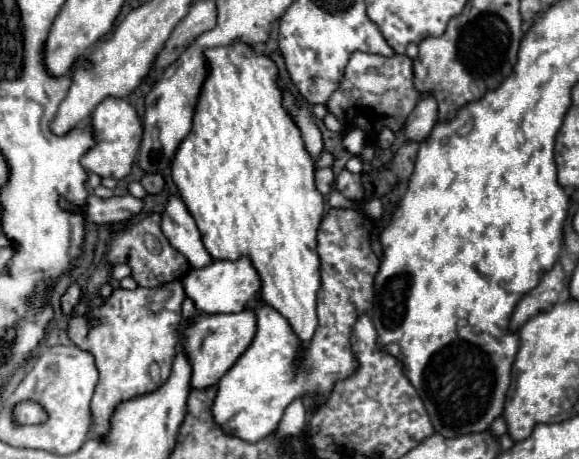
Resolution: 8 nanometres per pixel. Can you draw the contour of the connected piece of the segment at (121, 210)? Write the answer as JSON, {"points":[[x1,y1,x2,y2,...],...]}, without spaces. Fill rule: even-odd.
{"points":[[91,192,87,196,87,202,83,208,79,208,79,206,71,204,69,200,63,200,63,198,59,198,59,206,67,212,81,212,87,222,107,224,107,222,121,222,133,214,139,214,143,208,143,202,139,198,133,198,131,194,121,196,121,198,113,196,109,200,103,200]]}

